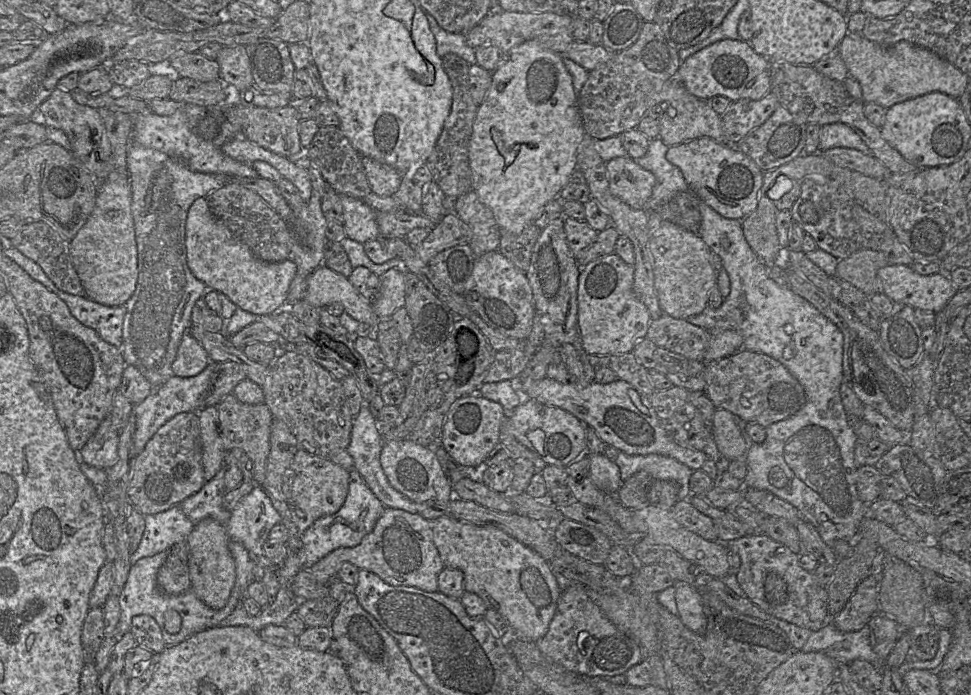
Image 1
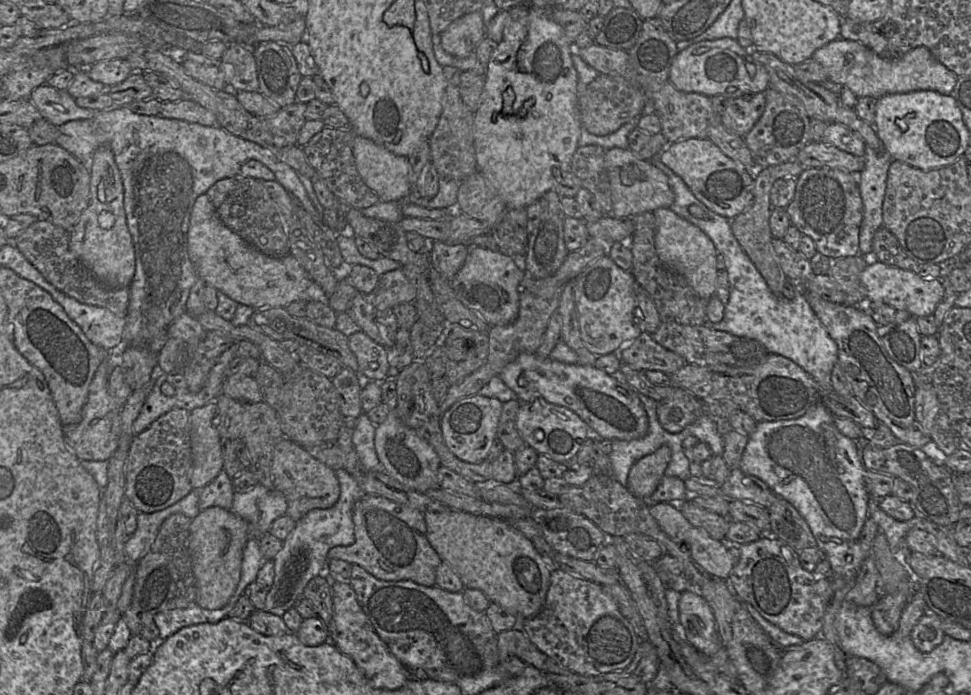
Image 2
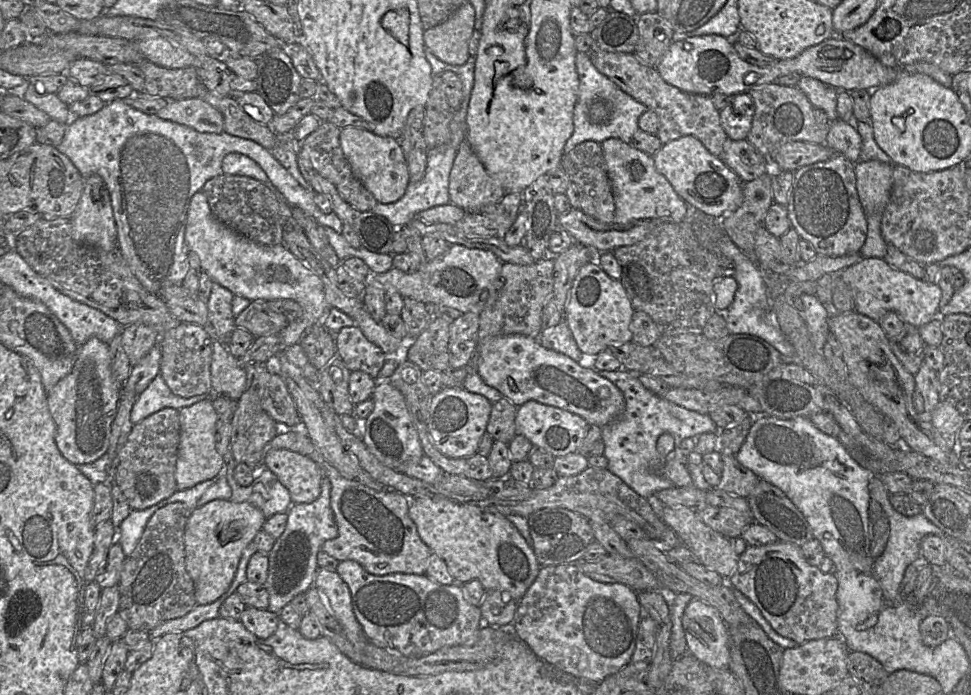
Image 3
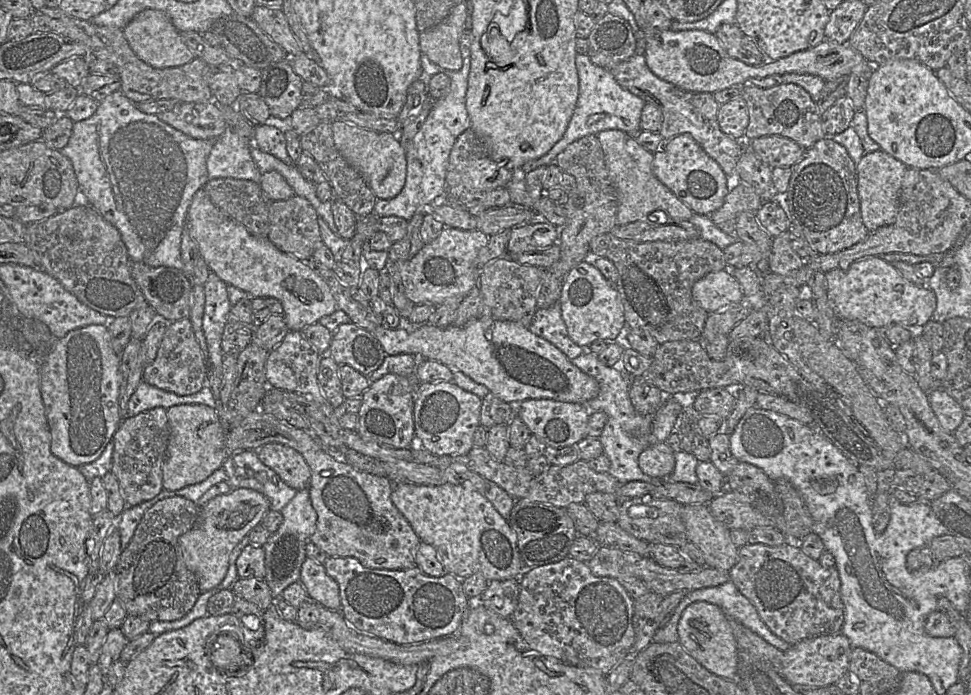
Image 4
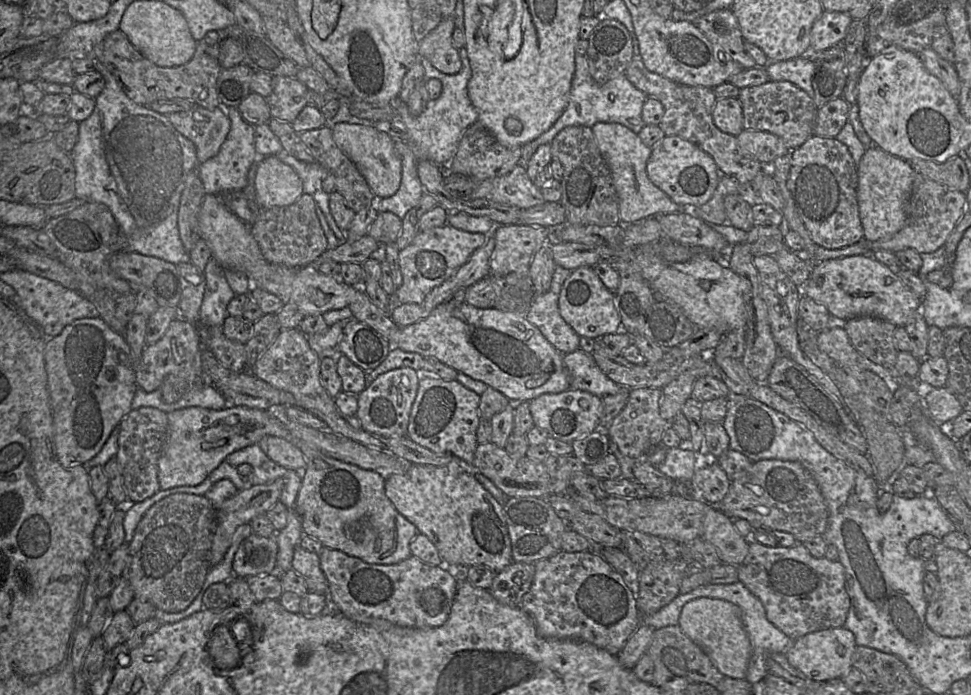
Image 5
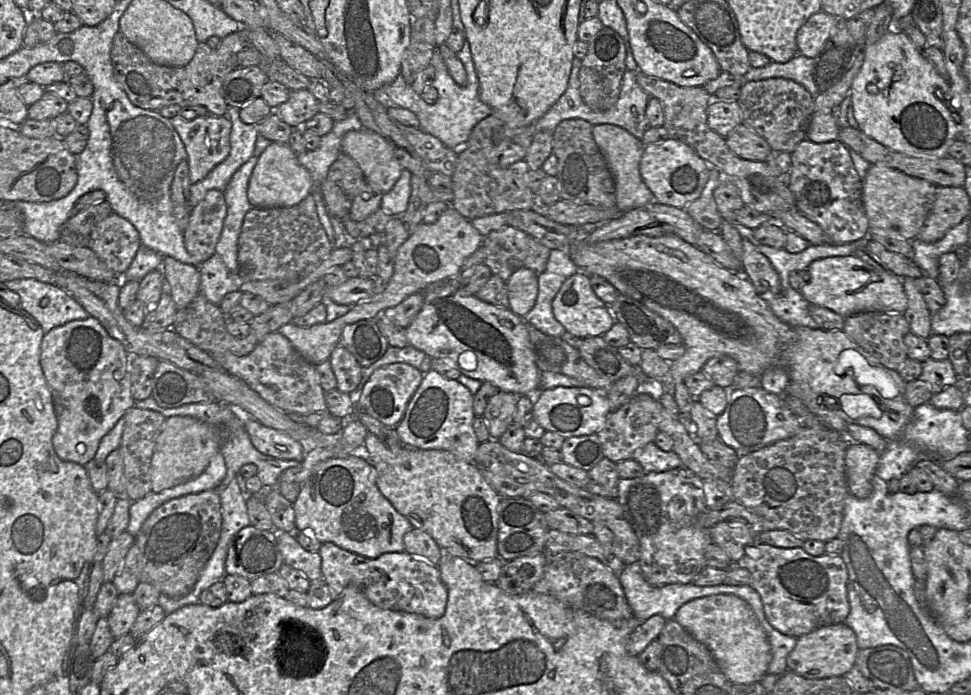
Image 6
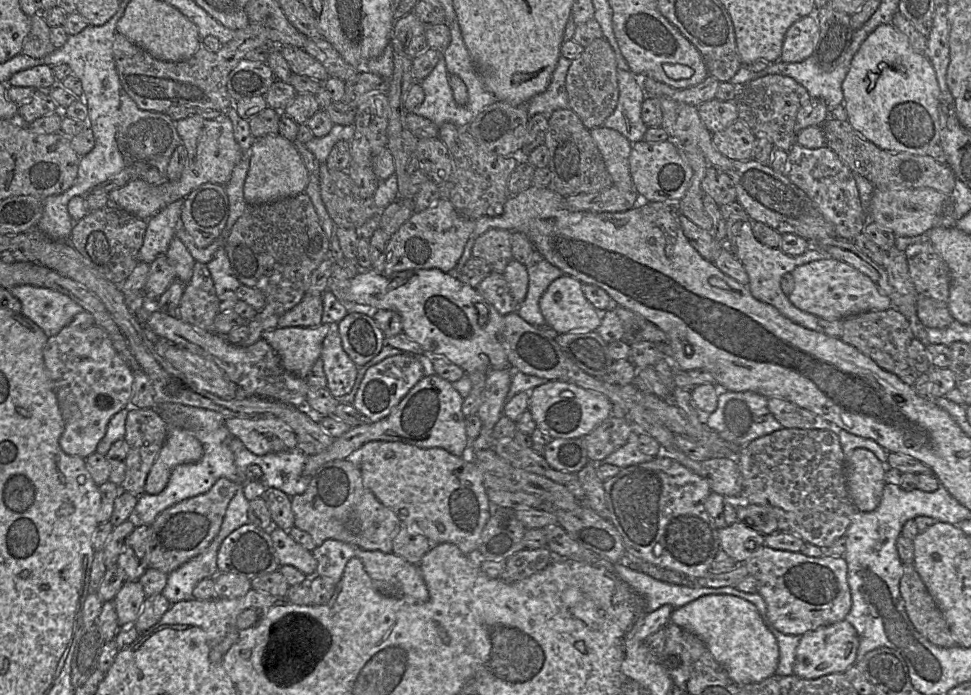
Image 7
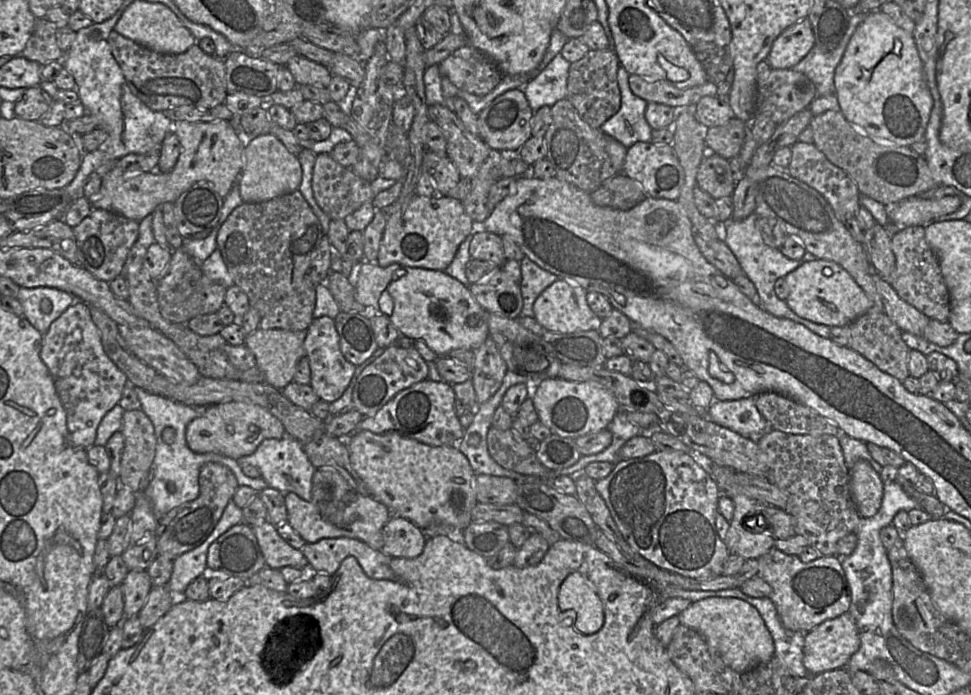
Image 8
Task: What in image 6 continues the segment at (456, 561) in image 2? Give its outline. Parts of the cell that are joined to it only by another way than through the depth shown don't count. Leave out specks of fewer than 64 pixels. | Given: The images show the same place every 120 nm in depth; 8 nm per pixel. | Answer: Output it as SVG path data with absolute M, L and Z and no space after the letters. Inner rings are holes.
M369 431L364 445L368 460L376 469L376 484L380 492L414 528L430 535L445 554L472 563L498 557L498 505L501 497L473 463L467 463L446 450L422 450L407 446L390 448Z

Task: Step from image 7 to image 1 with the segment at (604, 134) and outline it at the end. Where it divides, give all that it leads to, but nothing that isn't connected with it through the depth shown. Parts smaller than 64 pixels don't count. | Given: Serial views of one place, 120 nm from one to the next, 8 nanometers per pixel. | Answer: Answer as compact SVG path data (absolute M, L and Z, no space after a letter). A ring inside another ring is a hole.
M628 156L615 157L606 162L611 194L633 209L644 208L652 194L656 178Z

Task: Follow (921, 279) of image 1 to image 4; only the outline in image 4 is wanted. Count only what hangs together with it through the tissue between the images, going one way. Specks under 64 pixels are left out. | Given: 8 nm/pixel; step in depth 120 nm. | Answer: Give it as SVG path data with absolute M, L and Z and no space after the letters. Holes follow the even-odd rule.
M865 256L846 268L825 273L827 294L841 320L857 320L869 327L886 329L900 324L920 330L932 319L937 300L928 287L918 287L905 279L893 264L878 256Z

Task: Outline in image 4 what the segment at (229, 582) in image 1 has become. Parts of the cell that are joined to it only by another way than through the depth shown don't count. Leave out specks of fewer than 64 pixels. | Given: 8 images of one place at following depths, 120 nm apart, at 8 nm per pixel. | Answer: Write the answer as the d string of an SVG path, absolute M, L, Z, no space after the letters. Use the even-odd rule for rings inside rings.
M246 488L232 489L201 507L195 526L179 537L184 562L196 576L201 593L222 582L228 571L230 553L253 527L261 523L269 510L269 501L263 494Z

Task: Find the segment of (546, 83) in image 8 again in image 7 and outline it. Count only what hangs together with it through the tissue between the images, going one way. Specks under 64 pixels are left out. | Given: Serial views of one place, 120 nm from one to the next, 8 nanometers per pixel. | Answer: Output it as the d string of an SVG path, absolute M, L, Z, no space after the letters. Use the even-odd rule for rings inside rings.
M563 56L559 58L548 87L526 102L529 117L535 114L544 114L548 118L555 110L569 108L565 80L570 65L571 60Z

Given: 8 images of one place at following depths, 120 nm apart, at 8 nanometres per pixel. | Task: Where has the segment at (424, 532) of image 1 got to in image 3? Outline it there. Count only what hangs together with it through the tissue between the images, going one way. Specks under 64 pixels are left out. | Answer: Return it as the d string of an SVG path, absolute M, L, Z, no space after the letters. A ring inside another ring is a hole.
M317 450L308 457L318 464L323 475L330 481L330 507L338 529L337 537L325 541L321 546L321 551L339 562L356 561L366 572L376 576L392 573L425 575L432 552L420 539L417 528L409 517L408 509L411 499L392 489L376 491L356 481L344 478Z

